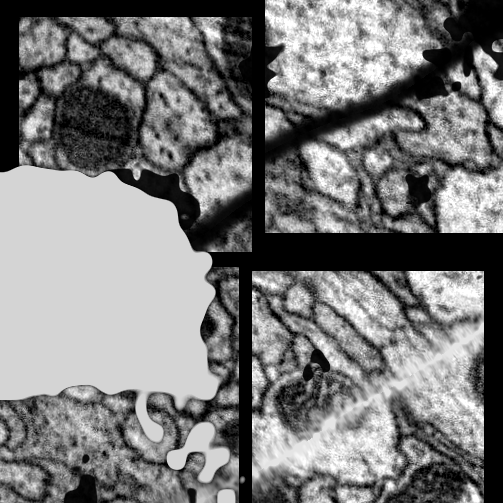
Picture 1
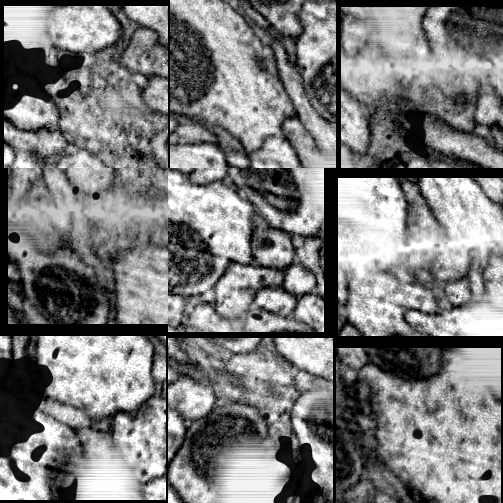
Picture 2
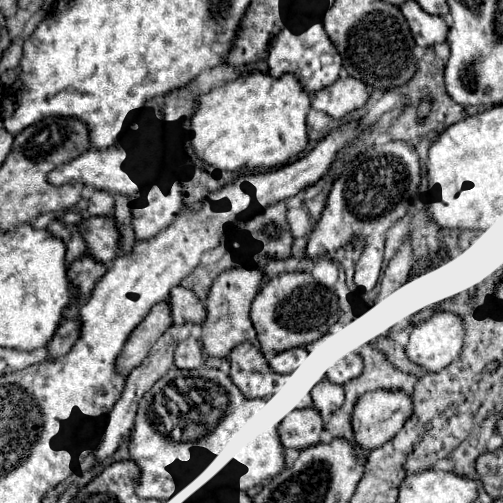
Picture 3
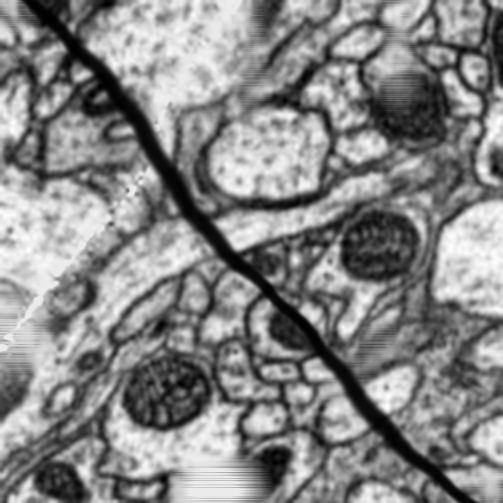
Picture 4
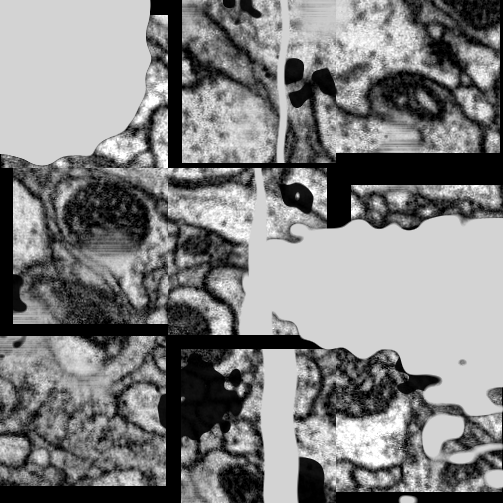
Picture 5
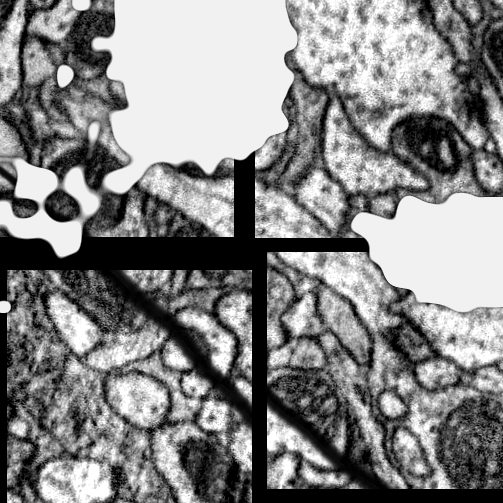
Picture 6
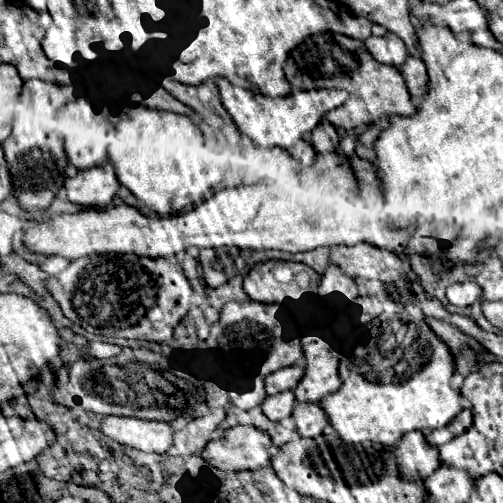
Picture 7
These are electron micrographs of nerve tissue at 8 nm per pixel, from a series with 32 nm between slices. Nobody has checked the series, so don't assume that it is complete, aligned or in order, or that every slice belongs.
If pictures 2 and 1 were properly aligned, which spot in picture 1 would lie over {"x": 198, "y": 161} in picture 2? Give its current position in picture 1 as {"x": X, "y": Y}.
{"x": 451, "y": 305}

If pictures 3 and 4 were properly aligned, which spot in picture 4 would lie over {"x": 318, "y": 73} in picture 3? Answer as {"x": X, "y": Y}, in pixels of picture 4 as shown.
{"x": 344, "y": 119}

